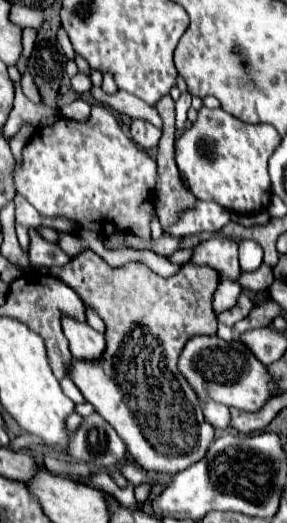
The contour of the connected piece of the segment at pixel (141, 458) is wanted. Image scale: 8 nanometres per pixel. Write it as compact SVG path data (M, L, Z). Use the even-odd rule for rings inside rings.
M84 249L66 265L48 267L48 273L70 285L106 323L106 359L102 359L102 363L74 361L74 375L70 375L70 379L82 391L84 399L94 405L96 413L118 431L136 465L148 473L174 475L176 471L198 463L214 439L214 427L204 419L192 387L178 373L176 361L190 337L216 333L218 321L210 307L210 295L218 285L218 271L208 265L186 263L176 275L160 277L144 263L126 263L114 269L102 261L100 255Z

